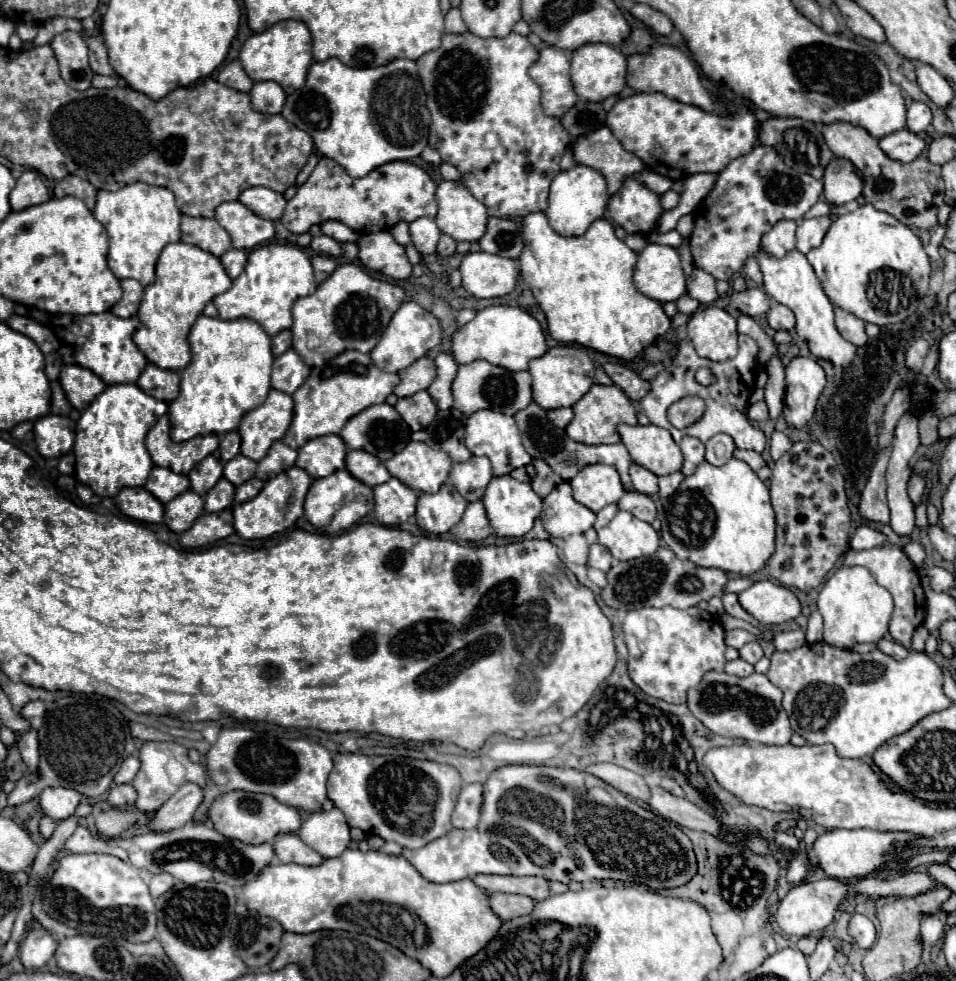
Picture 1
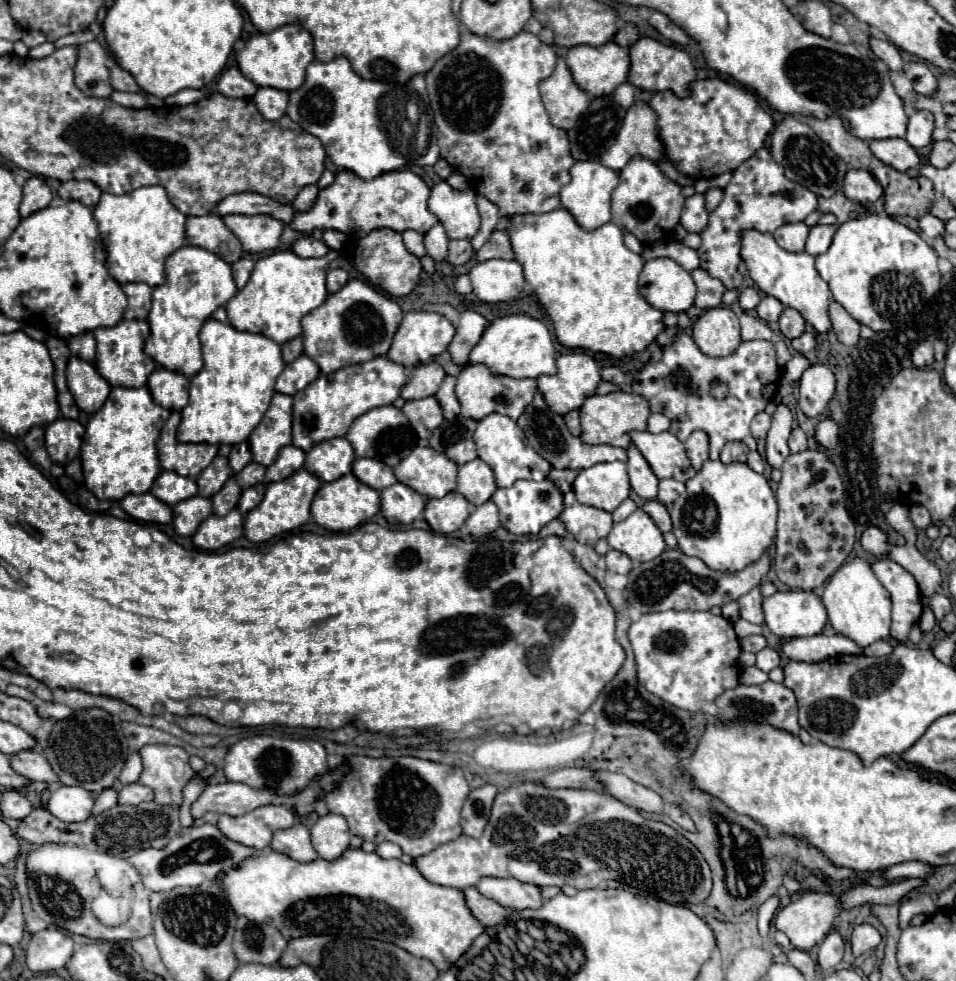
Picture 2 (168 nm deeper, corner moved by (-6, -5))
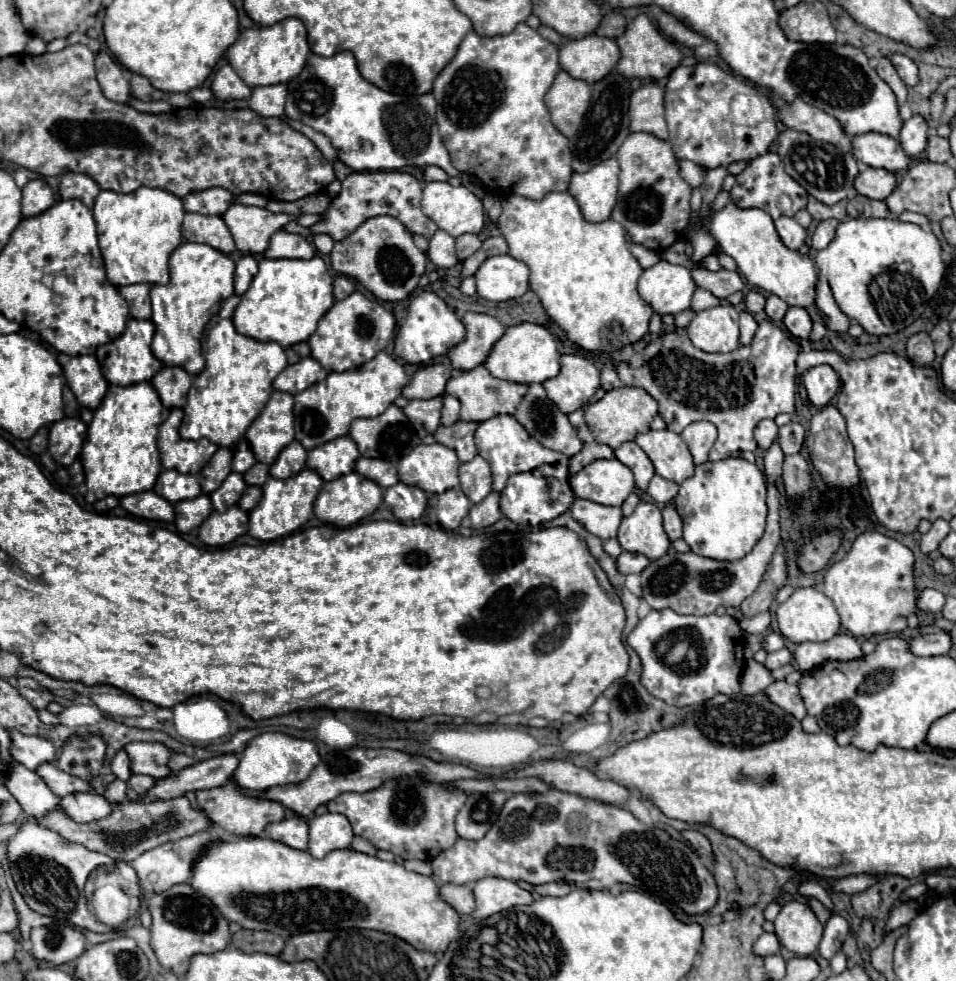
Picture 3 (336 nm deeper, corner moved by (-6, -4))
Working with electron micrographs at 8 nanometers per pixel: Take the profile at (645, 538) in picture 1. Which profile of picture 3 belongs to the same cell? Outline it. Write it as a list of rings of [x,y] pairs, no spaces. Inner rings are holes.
[[[640,502],[630,516],[622,518],[616,538],[622,550],[644,554],[650,560],[664,556],[670,548],[670,540],[662,528],[660,508],[648,502]]]

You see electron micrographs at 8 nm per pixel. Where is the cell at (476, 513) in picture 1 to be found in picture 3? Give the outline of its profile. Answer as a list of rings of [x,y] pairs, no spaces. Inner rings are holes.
[[[490,492],[482,502],[474,504],[470,508],[470,526],[474,530],[482,530],[488,528],[492,524],[496,524],[500,520],[500,506],[498,506],[498,492]]]

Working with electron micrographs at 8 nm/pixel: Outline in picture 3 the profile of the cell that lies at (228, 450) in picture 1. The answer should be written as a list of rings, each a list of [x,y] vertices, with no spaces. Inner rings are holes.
[[[246,440],[238,442],[234,448],[234,460],[232,460],[232,470],[244,474],[252,464],[256,464],[256,458],[250,450],[250,444]]]

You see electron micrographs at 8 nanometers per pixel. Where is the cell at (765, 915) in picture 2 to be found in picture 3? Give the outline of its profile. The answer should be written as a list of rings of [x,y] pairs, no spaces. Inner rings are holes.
[[[764,932],[756,944],[754,944],[754,954],[758,956],[768,956],[768,954],[774,954],[774,952],[780,952],[780,942],[776,938],[776,934]]]

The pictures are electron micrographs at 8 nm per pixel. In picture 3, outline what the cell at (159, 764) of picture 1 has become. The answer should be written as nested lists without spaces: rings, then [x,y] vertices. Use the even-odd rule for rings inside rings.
[[[130,742],[124,748],[132,762],[134,774],[146,774],[154,780],[162,780],[172,776],[168,760],[172,750],[160,742]]]

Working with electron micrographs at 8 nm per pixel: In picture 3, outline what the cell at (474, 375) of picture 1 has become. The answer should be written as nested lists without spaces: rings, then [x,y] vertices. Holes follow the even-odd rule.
[[[478,364],[476,368],[468,372],[462,372],[458,378],[450,378],[446,384],[446,392],[456,396],[462,404],[460,418],[468,422],[484,422],[498,414],[514,414],[518,404],[526,396],[526,390],[528,390],[526,384],[516,384],[516,382],[494,378],[482,364]]]

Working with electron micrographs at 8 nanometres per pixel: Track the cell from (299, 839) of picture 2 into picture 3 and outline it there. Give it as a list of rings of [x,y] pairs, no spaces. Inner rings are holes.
[[[290,816],[282,822],[268,824],[266,838],[278,840],[296,850],[308,850],[308,824],[300,816]]]

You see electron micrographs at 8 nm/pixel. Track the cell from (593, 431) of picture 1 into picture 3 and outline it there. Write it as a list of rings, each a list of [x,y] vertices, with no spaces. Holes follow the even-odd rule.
[[[630,386],[610,390],[610,392],[604,394],[604,398],[600,398],[598,402],[588,404],[584,408],[586,424],[588,424],[590,432],[594,434],[596,442],[598,444],[606,444],[606,446],[610,446],[614,450],[620,444],[624,444],[628,440],[634,440],[634,436],[638,432],[648,432],[650,430],[650,422],[652,422],[652,418],[656,414],[658,414],[658,402],[650,394],[646,394],[646,390],[630,388]]]

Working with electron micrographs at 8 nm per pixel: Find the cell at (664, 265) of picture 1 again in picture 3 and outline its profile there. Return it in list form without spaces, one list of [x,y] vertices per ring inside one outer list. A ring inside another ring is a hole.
[[[660,260],[652,268],[646,268],[638,280],[638,294],[654,308],[656,314],[672,314],[674,316],[674,314],[690,308],[694,290],[696,290],[696,284],[690,276],[690,270],[684,266],[670,264],[666,260]]]

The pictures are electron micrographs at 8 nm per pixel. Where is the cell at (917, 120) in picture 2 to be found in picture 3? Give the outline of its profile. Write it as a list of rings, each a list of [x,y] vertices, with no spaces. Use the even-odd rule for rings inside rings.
[[[912,116],[904,122],[900,130],[900,146],[908,152],[908,156],[918,156],[926,148],[928,140],[928,124],[922,116]]]

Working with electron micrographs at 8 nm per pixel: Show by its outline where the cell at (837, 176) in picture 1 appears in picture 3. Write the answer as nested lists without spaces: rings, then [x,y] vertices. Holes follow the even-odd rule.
[[[866,168],[854,180],[854,190],[872,200],[886,200],[894,188],[896,188],[896,178],[888,170]]]

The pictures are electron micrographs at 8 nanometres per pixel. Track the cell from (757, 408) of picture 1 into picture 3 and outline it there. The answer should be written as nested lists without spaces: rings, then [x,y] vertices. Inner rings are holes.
[[[770,418],[758,422],[758,426],[756,426],[756,430],[754,430],[754,436],[756,436],[758,446],[760,446],[762,450],[766,450],[766,448],[778,438],[778,426],[776,426],[776,422],[770,420]]]

